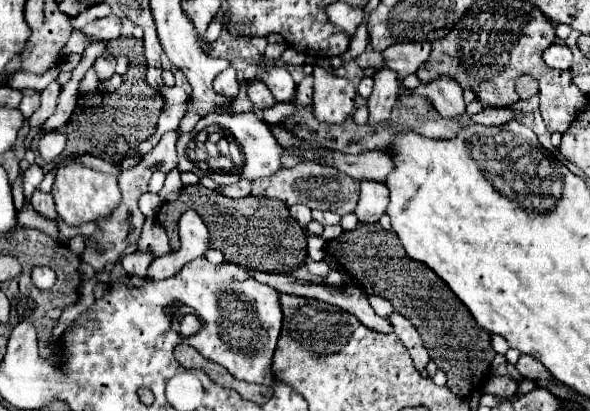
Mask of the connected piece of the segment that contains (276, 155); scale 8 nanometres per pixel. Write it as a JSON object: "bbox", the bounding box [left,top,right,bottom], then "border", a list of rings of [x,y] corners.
{"bbox":[191,113,284,185],"border":[[[208,113],[206,117],[202,117],[196,124],[196,127],[191,132],[191,136],[195,137],[202,130],[212,127],[212,125],[218,125],[223,129],[228,129],[236,143],[242,147],[242,153],[244,153],[244,167],[240,173],[218,173],[218,175],[208,175],[219,185],[230,185],[230,183],[236,183],[238,179],[248,179],[248,181],[254,181],[254,179],[260,179],[260,177],[270,177],[274,175],[276,171],[282,169],[282,157],[284,157],[284,149],[278,145],[278,141],[274,139],[274,135],[270,133],[268,125],[264,121],[260,121],[254,113],[234,113],[234,115],[216,115],[216,113]]]}

